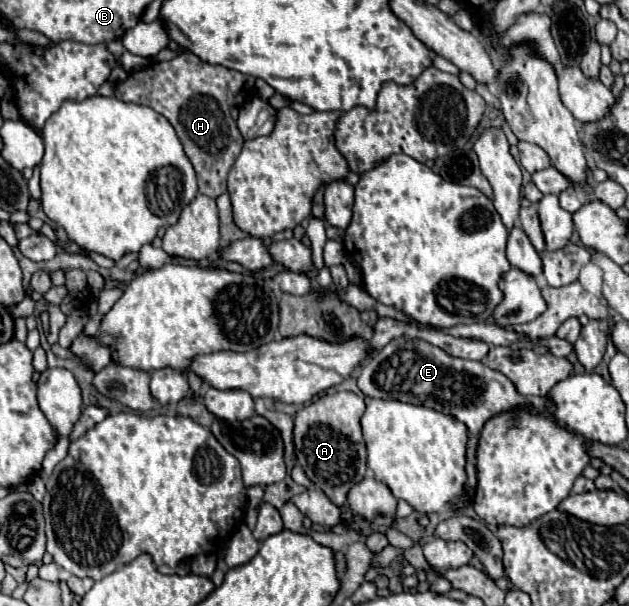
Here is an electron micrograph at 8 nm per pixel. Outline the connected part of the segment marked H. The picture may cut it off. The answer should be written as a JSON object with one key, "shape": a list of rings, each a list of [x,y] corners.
{"shape":[[[185,51],[171,61],[153,63],[137,73],[131,73],[115,87],[117,99],[147,105],[173,125],[185,155],[197,173],[199,193],[211,199],[217,199],[227,191],[227,173],[243,147],[243,137],[231,117],[231,105],[243,105],[253,95],[255,77],[203,63],[191,51]]]}

